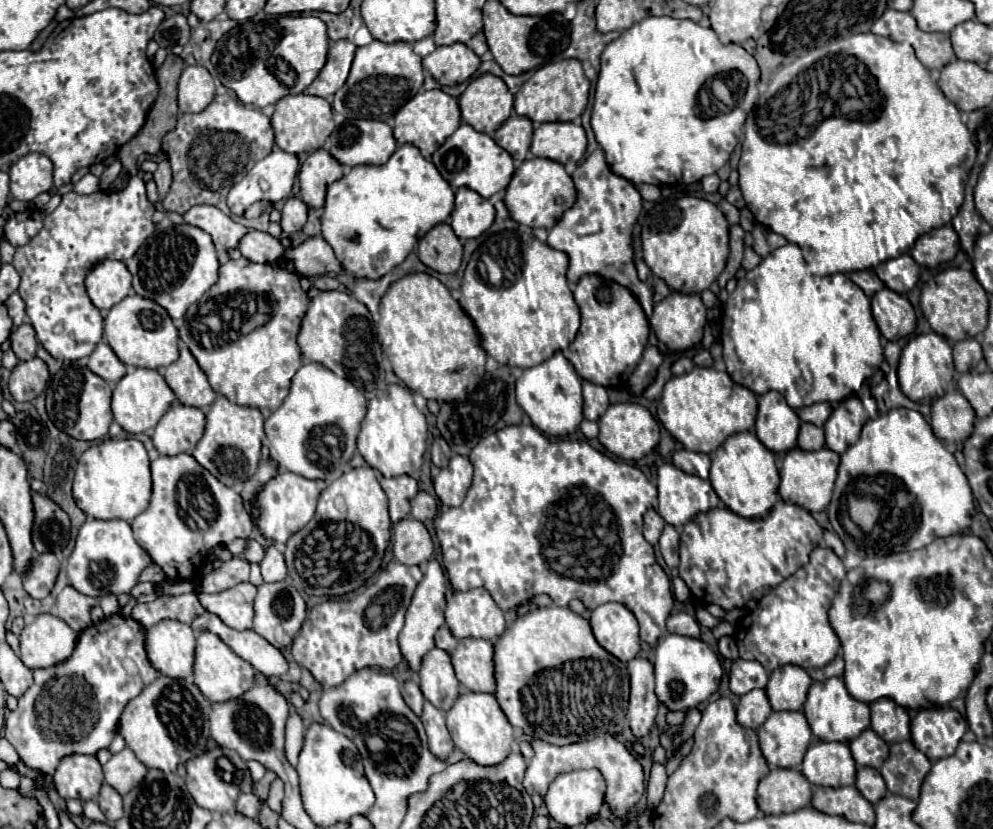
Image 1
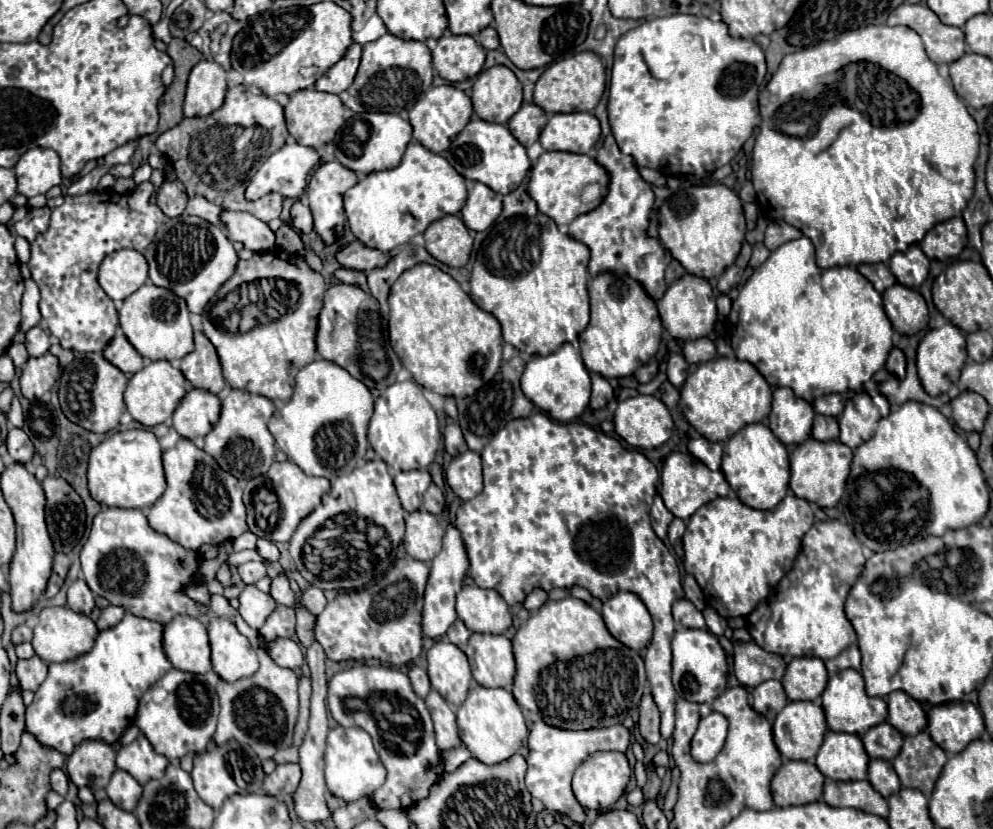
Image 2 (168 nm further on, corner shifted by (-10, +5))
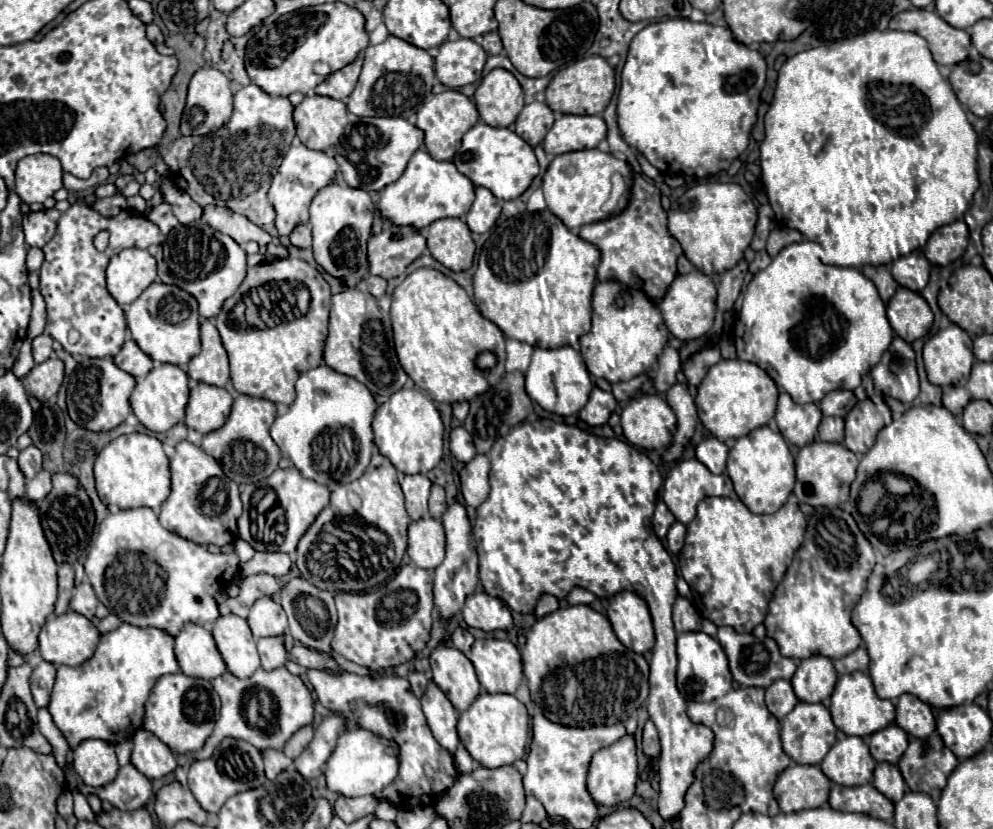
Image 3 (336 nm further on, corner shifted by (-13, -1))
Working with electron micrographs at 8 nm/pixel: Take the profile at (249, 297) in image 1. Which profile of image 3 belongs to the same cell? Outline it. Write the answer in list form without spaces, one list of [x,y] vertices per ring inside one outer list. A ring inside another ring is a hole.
[[[286,258],[248,268],[244,282],[238,286],[236,294],[224,302],[220,314],[214,320],[224,350],[230,358],[230,376],[234,388],[240,394],[266,398],[276,404],[292,404],[296,398],[294,384],[298,376],[320,366],[322,362],[324,340],[328,336],[328,312],[330,284],[304,260]],[[290,282],[308,286],[310,308],[306,314],[300,314],[300,310],[288,302],[284,288]]]

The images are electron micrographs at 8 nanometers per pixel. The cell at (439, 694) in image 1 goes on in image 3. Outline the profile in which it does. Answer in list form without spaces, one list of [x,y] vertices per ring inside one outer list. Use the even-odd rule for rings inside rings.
[[[438,646],[430,654],[432,680],[448,696],[458,712],[468,706],[480,694],[480,682],[476,678],[472,662],[452,646]]]

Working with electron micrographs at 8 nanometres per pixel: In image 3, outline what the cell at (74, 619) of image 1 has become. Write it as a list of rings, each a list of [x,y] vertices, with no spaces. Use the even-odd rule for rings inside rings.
[[[82,582],[80,586],[74,588],[72,600],[70,600],[70,608],[86,618],[94,618],[96,614],[96,606],[98,606],[98,598],[92,590],[92,586],[88,582]]]

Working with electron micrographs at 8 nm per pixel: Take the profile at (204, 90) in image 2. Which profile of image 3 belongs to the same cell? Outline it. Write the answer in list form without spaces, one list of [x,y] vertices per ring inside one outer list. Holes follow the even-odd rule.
[[[204,66],[200,68],[194,76],[192,76],[188,85],[188,102],[184,108],[184,116],[182,116],[182,124],[180,130],[182,134],[190,136],[190,134],[208,134],[218,130],[220,126],[224,126],[228,122],[228,118],[232,116],[232,92],[230,92],[230,80],[216,68],[212,66]]]

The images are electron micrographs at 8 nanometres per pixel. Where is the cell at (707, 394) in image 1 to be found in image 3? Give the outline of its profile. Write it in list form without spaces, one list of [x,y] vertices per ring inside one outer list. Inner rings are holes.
[[[720,360],[716,366],[712,366],[700,382],[694,398],[700,422],[722,442],[742,438],[754,428],[766,426],[770,418],[774,418],[776,400],[778,388],[772,378],[768,378],[768,374],[756,364],[742,360]]]

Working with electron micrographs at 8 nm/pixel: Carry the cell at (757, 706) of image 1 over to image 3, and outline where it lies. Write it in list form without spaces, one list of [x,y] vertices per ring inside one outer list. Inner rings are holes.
[[[776,680],[772,686],[766,688],[766,708],[778,720],[782,720],[796,706],[796,702],[798,698],[788,680]]]

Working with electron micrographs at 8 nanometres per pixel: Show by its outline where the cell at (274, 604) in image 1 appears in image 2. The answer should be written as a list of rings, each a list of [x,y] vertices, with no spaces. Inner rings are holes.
[[[277,606],[273,614],[267,618],[263,628],[259,630],[265,642],[273,642],[275,638],[293,638],[295,636],[295,610]]]

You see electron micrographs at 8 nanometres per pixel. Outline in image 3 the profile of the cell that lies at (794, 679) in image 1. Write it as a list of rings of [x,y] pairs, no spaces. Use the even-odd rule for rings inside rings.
[[[812,656],[798,662],[792,676],[792,688],[796,698],[802,702],[824,702],[830,698],[836,678],[830,658]]]

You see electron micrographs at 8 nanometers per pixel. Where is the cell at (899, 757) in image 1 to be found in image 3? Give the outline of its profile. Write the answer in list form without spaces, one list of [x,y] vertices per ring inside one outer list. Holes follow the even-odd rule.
[[[932,734],[928,738],[912,738],[908,744],[908,750],[898,762],[898,768],[912,792],[926,792],[932,800],[940,800],[940,794],[946,786],[948,774],[956,768],[958,758],[944,746],[942,738],[938,734]]]

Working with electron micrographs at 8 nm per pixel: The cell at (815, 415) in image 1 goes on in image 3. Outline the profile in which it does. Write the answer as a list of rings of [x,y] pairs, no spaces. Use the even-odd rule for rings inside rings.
[[[836,390],[832,394],[826,394],[822,400],[820,400],[820,410],[824,416],[840,416],[844,418],[852,406],[856,404],[856,396],[854,392],[848,392],[848,390]]]

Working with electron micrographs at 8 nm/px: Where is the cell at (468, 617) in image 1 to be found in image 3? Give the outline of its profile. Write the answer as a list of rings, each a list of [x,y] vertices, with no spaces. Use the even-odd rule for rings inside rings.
[[[486,592],[470,594],[462,608],[462,616],[470,628],[478,628],[484,632],[512,628],[510,608],[502,600],[486,594]]]

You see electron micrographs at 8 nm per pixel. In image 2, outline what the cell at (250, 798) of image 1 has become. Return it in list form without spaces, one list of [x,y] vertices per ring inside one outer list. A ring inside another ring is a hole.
[[[297,762],[279,764],[263,782],[263,790],[271,796],[285,798],[295,792],[297,784],[301,782],[301,768],[297,768]]]

